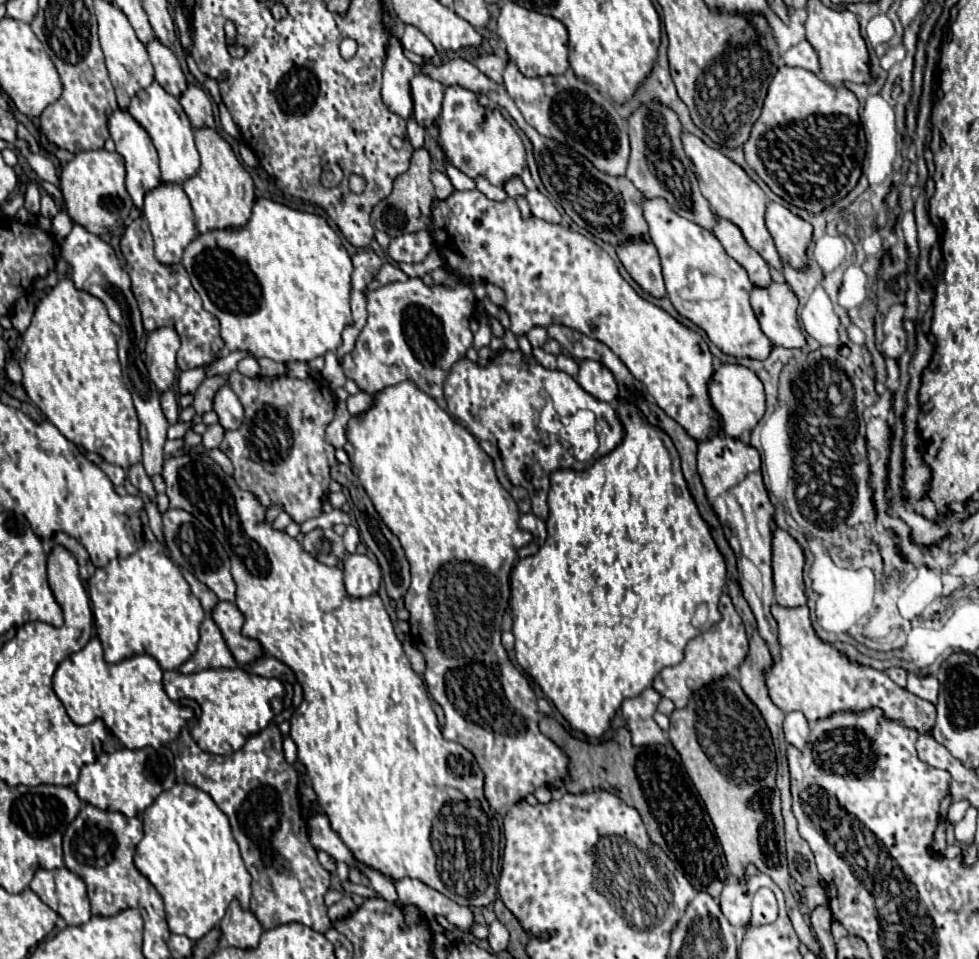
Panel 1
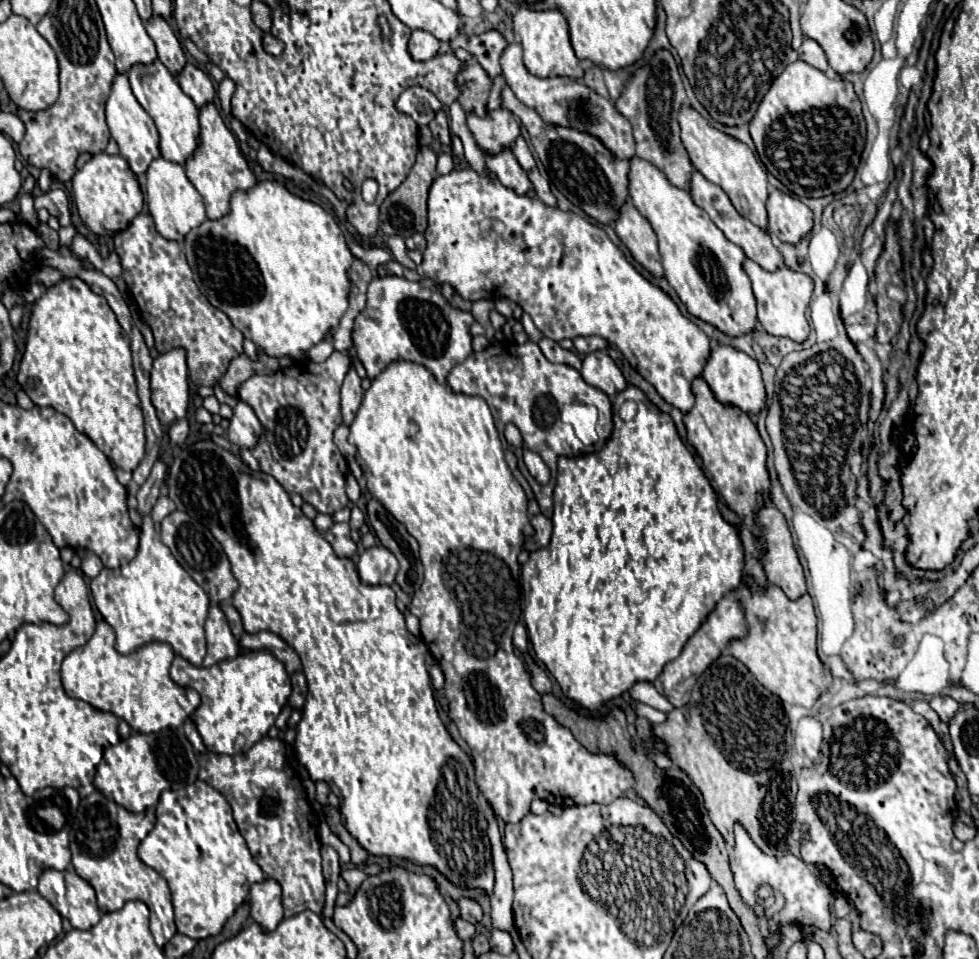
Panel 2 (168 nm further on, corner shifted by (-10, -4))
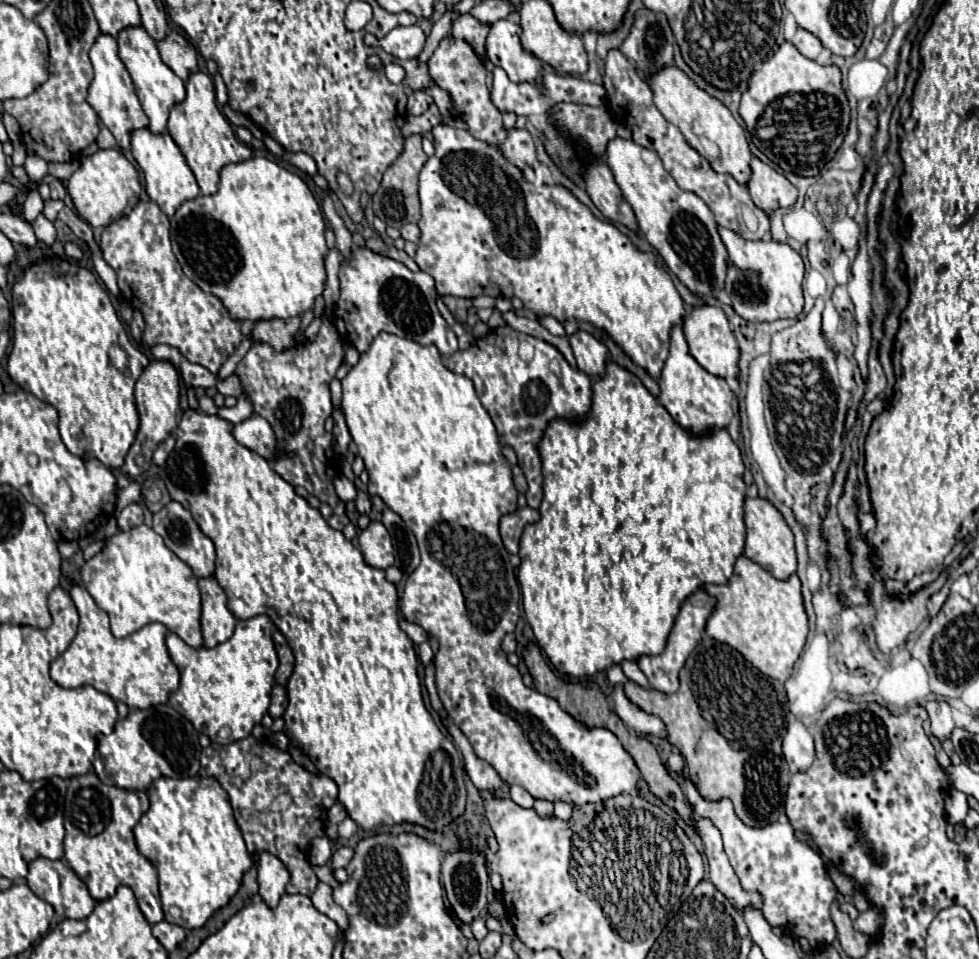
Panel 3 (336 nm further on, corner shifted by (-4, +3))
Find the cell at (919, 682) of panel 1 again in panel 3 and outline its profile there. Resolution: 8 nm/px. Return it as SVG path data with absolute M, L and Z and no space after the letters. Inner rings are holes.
M927 701L923 705L929 713L931 719L931 731L935 737L939 737L941 741L947 739L955 727L955 721L951 717L951 707L947 701Z

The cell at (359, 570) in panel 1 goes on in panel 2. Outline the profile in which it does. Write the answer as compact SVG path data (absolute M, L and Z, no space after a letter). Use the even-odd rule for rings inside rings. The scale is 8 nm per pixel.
M371 546L361 552L357 562L359 576L365 584L393 584L395 574L399 570L399 562L393 552L385 546Z

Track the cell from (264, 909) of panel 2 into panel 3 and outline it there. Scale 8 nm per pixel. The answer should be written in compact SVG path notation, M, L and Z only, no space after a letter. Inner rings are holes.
M261 853L257 863L257 883L259 883L259 897L269 909L277 907L281 895L285 893L287 881L289 871L283 867L283 863L271 853Z

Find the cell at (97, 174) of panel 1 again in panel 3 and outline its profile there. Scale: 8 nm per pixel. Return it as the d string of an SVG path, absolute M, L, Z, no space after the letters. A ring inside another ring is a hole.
M99 149L83 159L81 167L67 181L67 191L81 219L91 227L107 227L123 215L131 197L141 193L141 183L137 169L127 161L121 149Z

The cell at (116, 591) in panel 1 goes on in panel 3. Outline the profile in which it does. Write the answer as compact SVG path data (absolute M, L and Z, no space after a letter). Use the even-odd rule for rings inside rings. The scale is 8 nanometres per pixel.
M147 525L111 537L105 547L81 567L81 585L109 615L111 633L115 637L127 637L149 623L161 623L171 633L179 635L189 647L199 649L203 645L197 577L187 563L165 547L161 535Z

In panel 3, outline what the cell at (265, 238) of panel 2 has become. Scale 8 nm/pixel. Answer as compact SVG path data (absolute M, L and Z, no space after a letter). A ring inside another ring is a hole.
M255 157L255 159L247 159L243 163L235 163L235 165L227 165L221 171L221 183L219 183L219 191L215 195L201 195L197 199L185 201L177 213L171 219L171 245L173 245L173 253L177 257L177 261L183 267L183 273L205 293L215 295L225 309L229 311L229 317L235 321L273 321L273 319L293 319L293 317L303 317L307 311L313 311L315 299L323 295L325 291L325 283L327 283L327 273L325 273L325 255L329 253L329 247L325 243L325 217L321 207L317 205L317 201L313 199L309 187L303 183L303 179L283 167L279 167L277 163L265 159L265 157Z

